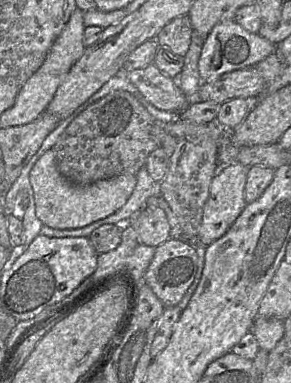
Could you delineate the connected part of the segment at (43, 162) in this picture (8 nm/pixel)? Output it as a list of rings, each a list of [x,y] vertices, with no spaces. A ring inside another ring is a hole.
[[[52,149],[46,151],[35,163],[29,174],[35,201],[35,214],[43,225],[54,229],[77,229],[104,219],[120,209],[131,195],[136,175],[131,173],[78,186],[65,179],[59,172]]]

